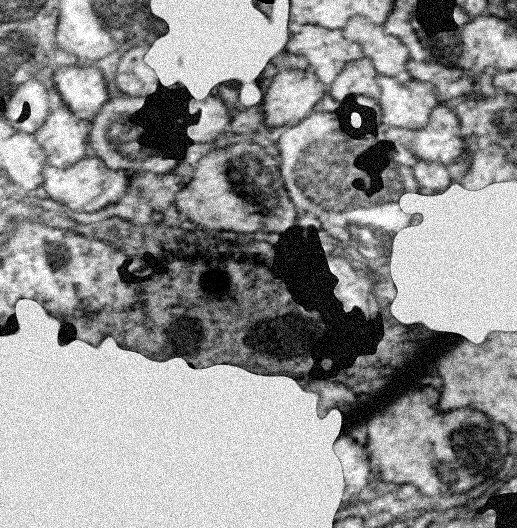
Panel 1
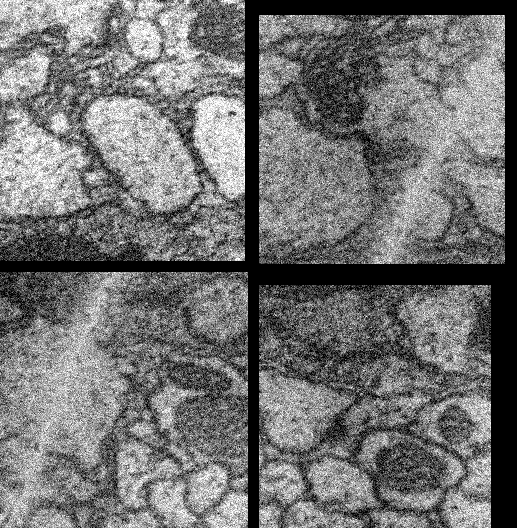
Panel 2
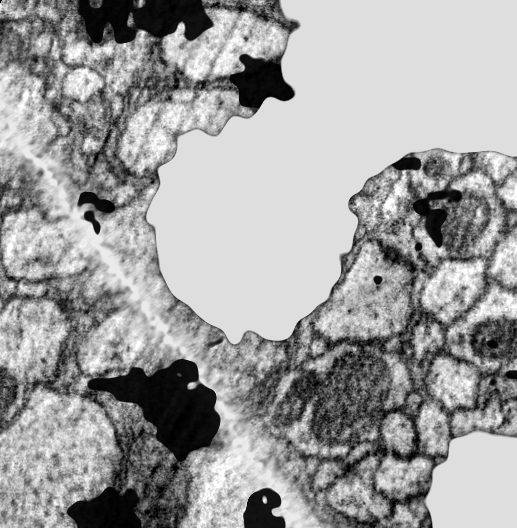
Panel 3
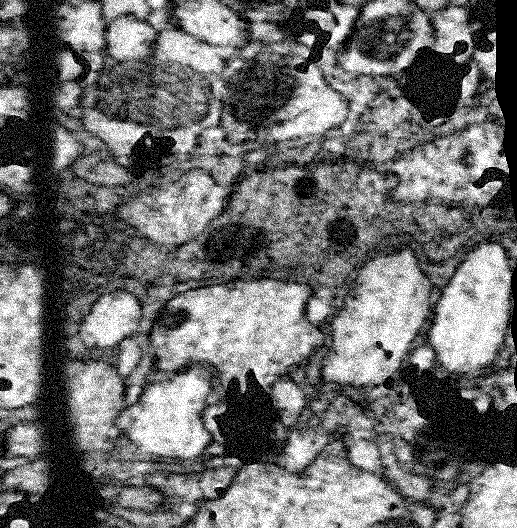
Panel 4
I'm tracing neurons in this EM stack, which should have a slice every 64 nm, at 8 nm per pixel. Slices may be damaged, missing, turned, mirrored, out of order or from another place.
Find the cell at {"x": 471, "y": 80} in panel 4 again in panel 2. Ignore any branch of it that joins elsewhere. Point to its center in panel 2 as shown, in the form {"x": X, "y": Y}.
{"x": 462, "y": 422}

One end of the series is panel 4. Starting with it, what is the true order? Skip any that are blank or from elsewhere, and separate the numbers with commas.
4, 1, 3, 2

